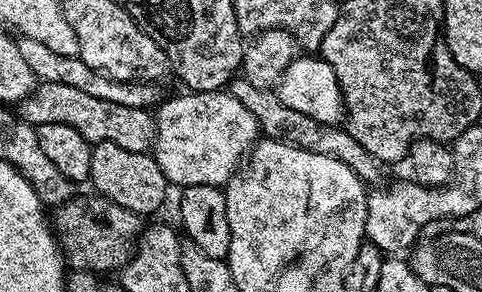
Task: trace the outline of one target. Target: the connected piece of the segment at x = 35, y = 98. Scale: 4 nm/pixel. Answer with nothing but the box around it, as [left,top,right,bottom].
[16,82,155,154]

